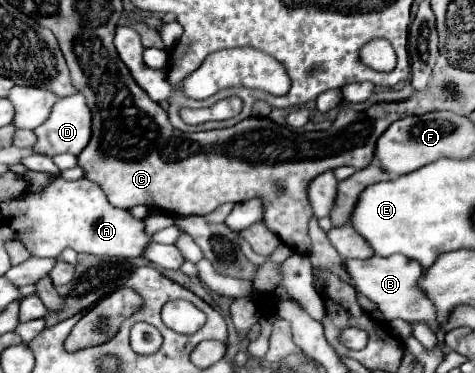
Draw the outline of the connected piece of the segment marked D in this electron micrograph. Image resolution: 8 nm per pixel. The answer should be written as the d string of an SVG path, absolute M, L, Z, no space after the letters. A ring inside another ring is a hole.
M81 93L69 99L59 99L49 119L35 129L37 143L33 151L39 155L55 157L59 153L79 155L91 137L91 111Z

